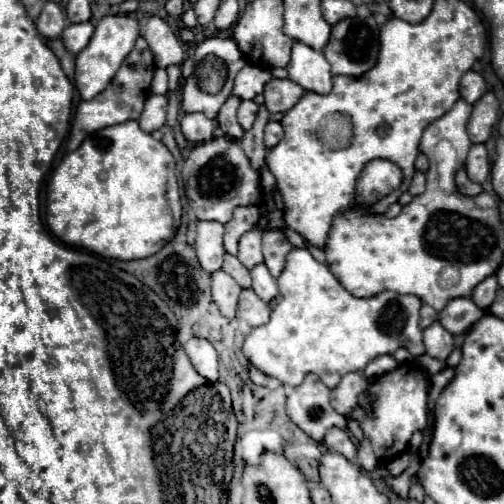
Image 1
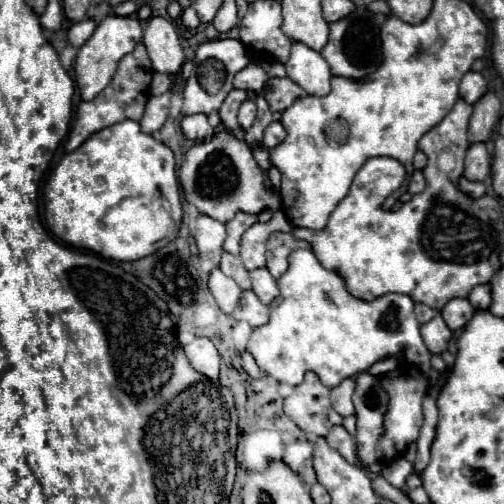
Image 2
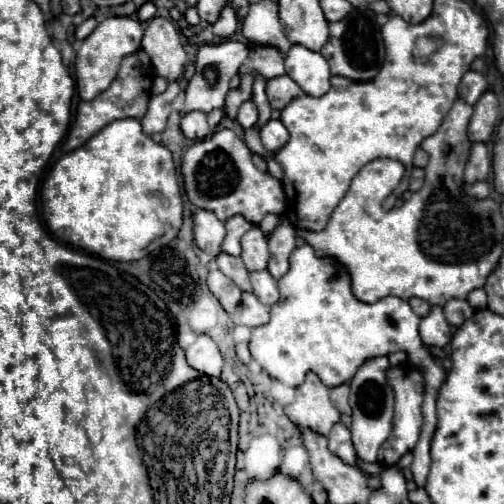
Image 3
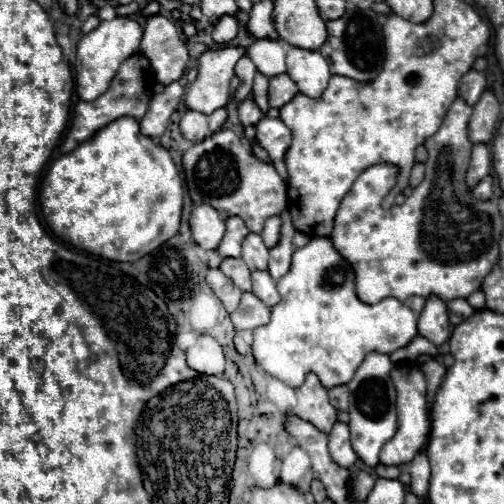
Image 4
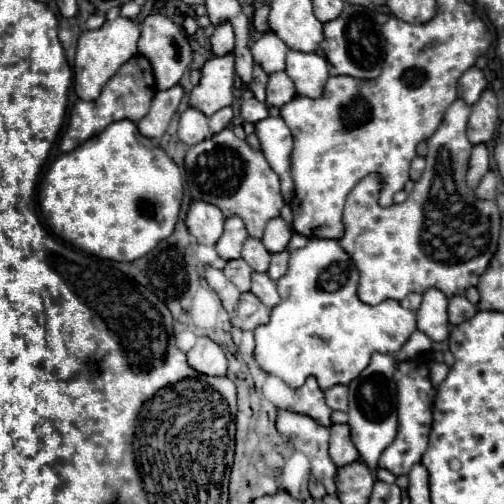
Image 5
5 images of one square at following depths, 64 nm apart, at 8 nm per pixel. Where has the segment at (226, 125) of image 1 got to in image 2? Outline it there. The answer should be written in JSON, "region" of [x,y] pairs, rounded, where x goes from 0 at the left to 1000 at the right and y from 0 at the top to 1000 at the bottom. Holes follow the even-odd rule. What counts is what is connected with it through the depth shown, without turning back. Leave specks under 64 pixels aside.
{"region":[[[460,179],[460,183],[448,190],[440,214],[433,218],[437,238],[440,238],[440,246],[444,246],[444,254],[448,254],[452,262],[472,262],[472,258],[476,258],[476,246],[472,246],[472,238],[468,238],[468,226],[472,226],[476,206],[480,206],[488,194],[492,194],[492,187],[488,187],[484,179]]]}

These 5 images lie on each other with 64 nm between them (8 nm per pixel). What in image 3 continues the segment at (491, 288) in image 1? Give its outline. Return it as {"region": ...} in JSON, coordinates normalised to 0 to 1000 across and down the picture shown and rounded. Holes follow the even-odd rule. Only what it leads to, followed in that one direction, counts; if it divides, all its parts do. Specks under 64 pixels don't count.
{"region":[[[944,571],[944,575],[937,575],[937,579],[929,583],[929,603],[933,603],[937,611],[944,611],[944,615],[964,611],[964,607],[968,607],[968,587],[964,587],[960,571]]]}

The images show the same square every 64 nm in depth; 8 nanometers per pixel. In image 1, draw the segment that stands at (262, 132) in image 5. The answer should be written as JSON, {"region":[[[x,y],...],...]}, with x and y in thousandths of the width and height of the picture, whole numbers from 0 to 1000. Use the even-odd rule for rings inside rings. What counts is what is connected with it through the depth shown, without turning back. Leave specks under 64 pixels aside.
{"region":[[[536,238],[524,254],[524,286],[528,294],[544,294],[560,278],[560,250],[548,238]]]}

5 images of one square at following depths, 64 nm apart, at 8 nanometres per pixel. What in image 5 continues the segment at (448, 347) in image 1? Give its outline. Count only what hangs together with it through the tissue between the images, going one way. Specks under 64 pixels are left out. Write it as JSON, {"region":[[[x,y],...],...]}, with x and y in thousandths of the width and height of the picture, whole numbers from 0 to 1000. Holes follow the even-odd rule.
{"region":[[[853,571],[837,587],[837,603],[825,619],[829,627],[829,655],[841,659],[857,679],[877,679],[893,663],[893,639],[889,639],[889,591],[873,579]]]}

